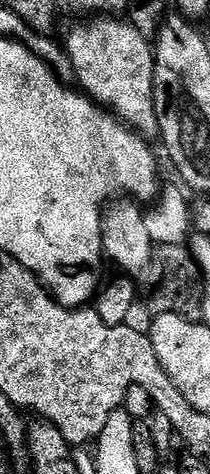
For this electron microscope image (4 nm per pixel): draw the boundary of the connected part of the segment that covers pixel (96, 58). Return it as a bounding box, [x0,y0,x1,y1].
[63,17,157,137]

